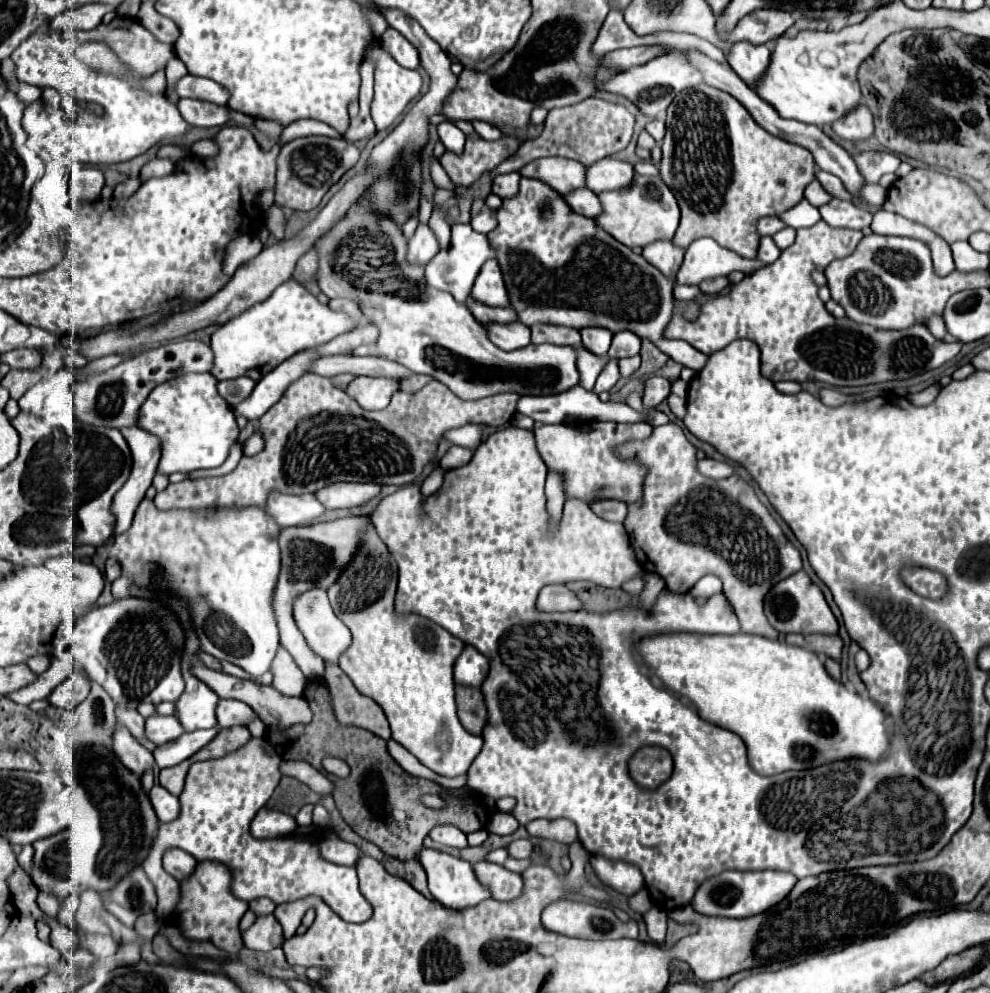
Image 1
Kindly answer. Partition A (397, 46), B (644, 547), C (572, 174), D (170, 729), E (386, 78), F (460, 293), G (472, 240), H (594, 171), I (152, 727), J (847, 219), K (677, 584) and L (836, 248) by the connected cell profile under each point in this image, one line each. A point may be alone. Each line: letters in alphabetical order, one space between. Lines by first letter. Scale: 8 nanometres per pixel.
A
B K
C
D I
E
F G
H
J
L

